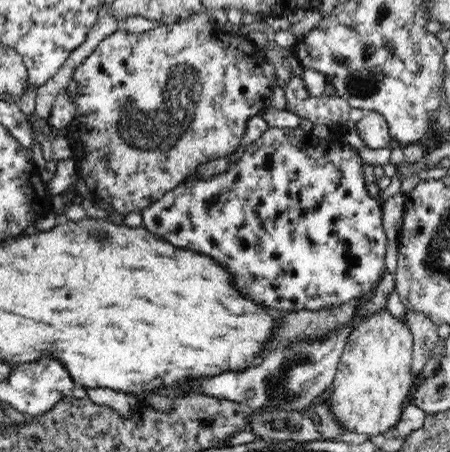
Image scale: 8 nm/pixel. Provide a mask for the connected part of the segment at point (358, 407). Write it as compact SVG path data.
M389 310L365 316L347 337L336 375L326 400L334 420L342 430L383 436L401 420L409 400L409 390L415 386L412 369L413 335L406 321L395 318Z

